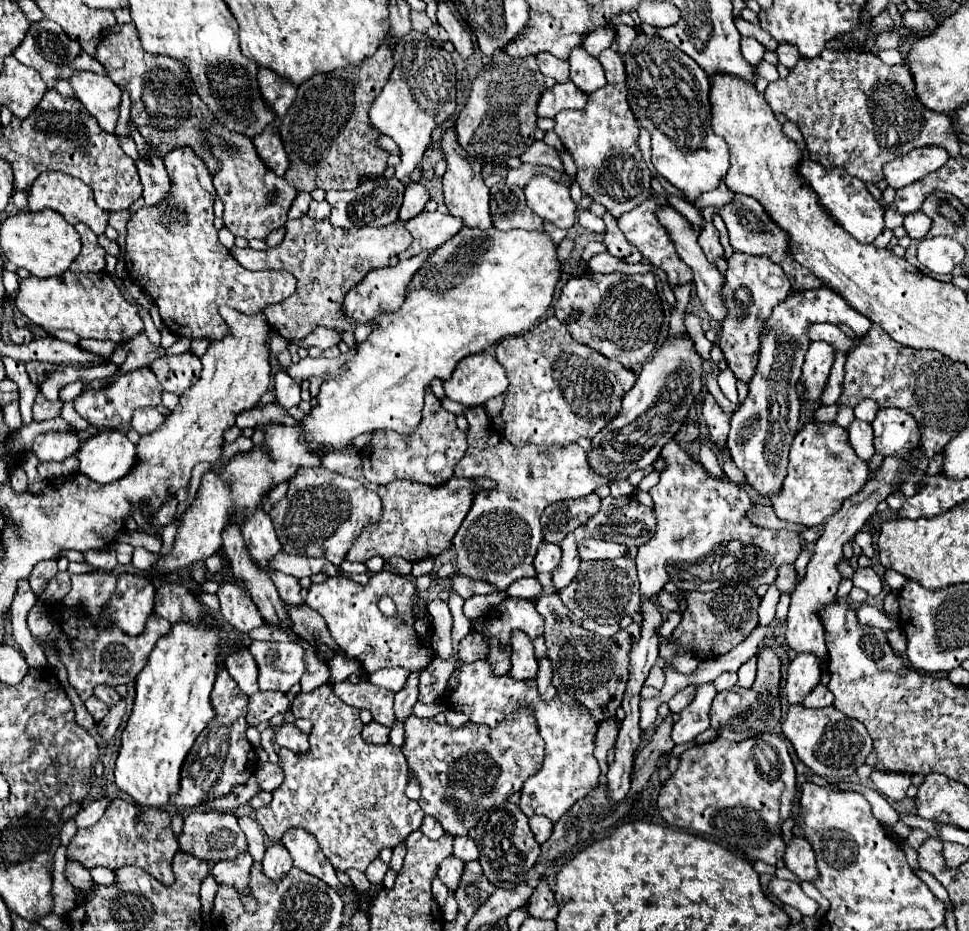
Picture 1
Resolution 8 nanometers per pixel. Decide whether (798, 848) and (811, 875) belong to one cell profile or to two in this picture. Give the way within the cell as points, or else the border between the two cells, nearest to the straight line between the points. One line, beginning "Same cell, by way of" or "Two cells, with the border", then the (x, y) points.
Same cell, by way of (793, 857), (806, 875)

